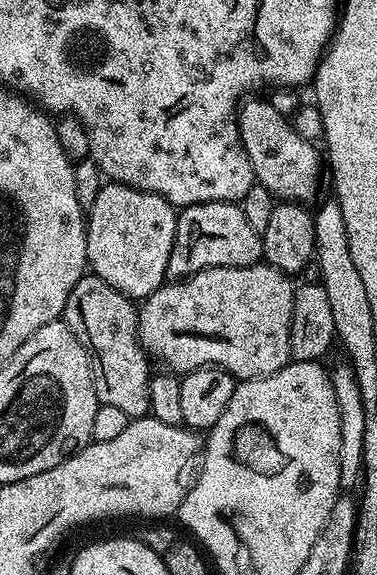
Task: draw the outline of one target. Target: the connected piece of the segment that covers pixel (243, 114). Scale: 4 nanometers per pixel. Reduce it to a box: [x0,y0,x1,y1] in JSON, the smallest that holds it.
[238,96,324,204]

